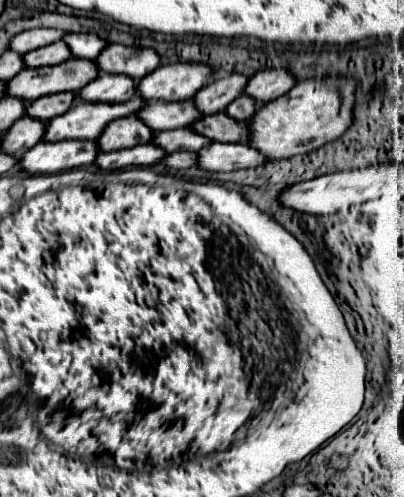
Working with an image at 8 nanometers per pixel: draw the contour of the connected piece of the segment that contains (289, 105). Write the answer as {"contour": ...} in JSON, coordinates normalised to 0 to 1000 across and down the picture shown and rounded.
{"contour":[[[804,155],[740,163],[715,187],[661,211],[646,211],[611,247],[611,292],[636,300],[666,324],[765,308],[795,292],[839,280],[874,243],[879,163],[849,155]]]}

